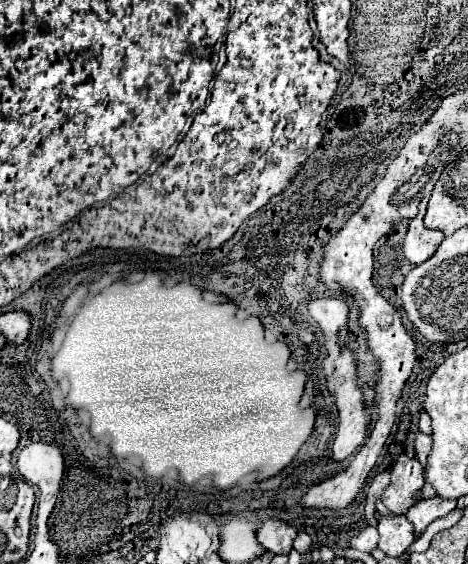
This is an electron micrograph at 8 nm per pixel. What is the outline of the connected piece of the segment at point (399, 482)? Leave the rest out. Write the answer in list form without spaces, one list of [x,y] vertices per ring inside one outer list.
[[[403,453],[391,467],[391,477],[393,481],[389,489],[385,489],[381,501],[391,513],[403,515],[407,513],[407,509],[411,509],[421,499],[419,491],[425,483],[423,467],[419,461]]]

